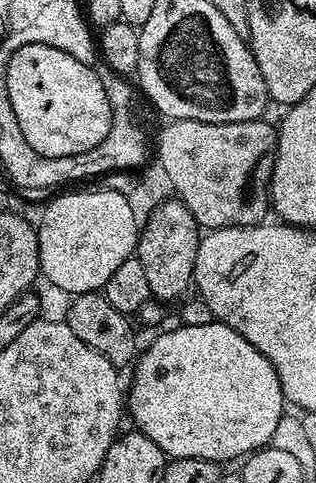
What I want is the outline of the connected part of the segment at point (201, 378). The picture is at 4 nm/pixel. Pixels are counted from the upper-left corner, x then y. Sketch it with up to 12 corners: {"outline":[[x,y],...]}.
{"outline":[[223,323],[136,357],[127,416],[172,459],[273,439],[275,366]]}

